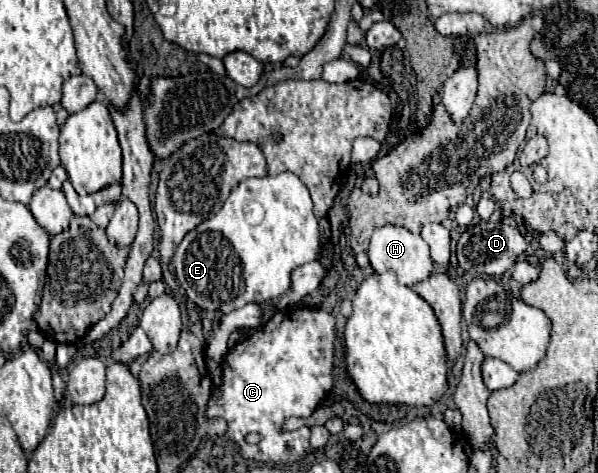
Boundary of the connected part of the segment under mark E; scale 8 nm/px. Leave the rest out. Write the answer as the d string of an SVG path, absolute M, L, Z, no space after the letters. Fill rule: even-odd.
M281 172L279 176L247 178L241 182L215 216L207 218L183 238L175 250L173 266L177 282L185 288L189 302L203 310L219 310L225 314L227 310L235 310L249 302L261 304L285 294L291 288L291 272L297 266L315 260L319 248L321 232L313 214L309 190L293 172Z

